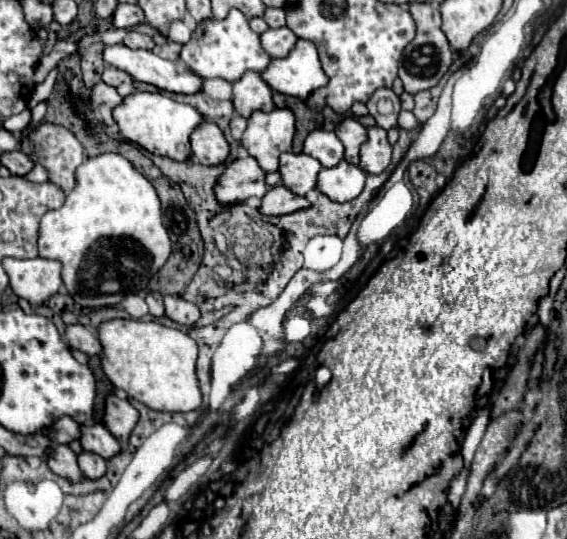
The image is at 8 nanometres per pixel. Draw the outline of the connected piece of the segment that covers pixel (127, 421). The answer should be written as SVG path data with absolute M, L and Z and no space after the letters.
M111 394L105 402L105 426L107 430L127 446L133 428L139 422L139 412L129 404L129 400Z

